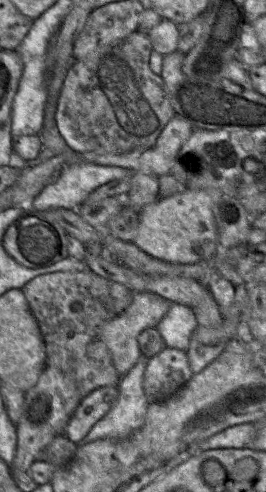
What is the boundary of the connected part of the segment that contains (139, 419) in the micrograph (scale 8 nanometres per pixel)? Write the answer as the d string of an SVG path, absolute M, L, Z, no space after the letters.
M142 355L134 367L121 376L115 405L94 425L80 445L99 439L125 439L143 425L149 405L143 388L149 359Z

